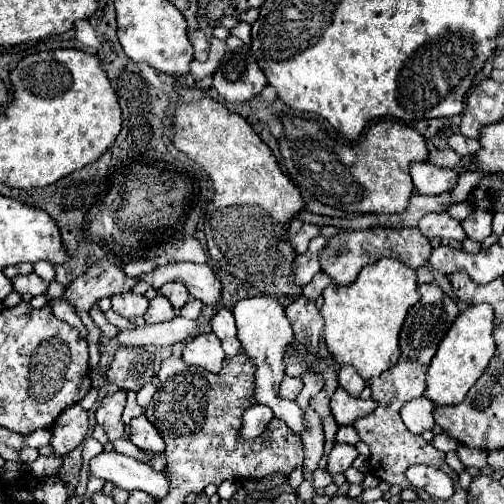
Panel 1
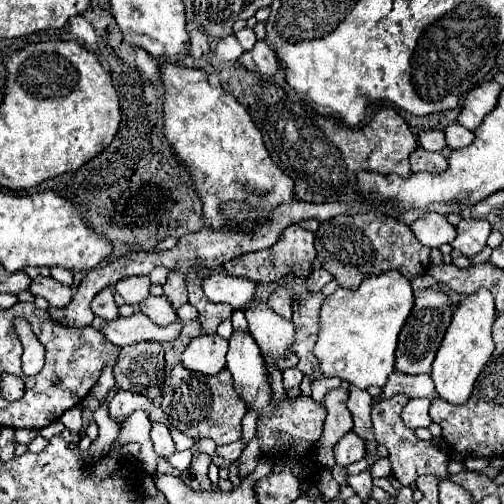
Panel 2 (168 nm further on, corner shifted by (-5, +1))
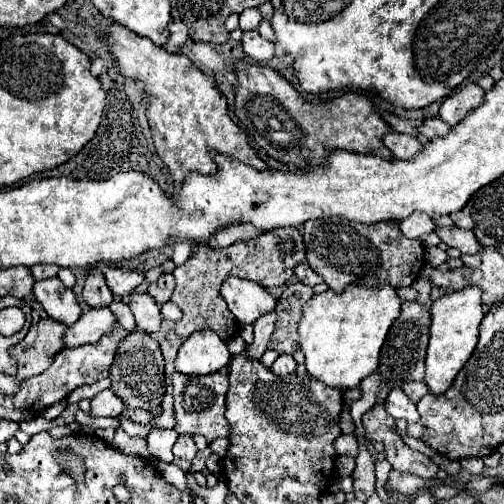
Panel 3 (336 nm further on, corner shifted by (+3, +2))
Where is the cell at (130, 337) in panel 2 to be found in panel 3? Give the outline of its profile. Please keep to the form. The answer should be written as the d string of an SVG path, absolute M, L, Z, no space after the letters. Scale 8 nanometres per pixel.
M108 307L104 309L88 309L72 327L64 331L64 347L78 347L96 343L104 333L112 333L118 325L118 319L114 313L110 313Z

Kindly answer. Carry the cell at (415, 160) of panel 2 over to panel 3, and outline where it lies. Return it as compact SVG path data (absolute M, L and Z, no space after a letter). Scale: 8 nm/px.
M390 129L388 135L384 135L382 141L392 151L392 155L396 159L410 159L410 157L414 157L416 153L422 151L422 145L416 137L406 135L406 133L398 133L394 129Z

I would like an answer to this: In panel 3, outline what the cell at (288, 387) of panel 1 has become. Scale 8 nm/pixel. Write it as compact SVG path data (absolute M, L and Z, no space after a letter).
M280 355L272 367L270 367L276 375L288 375L288 373L294 373L296 371L296 361L292 355Z

